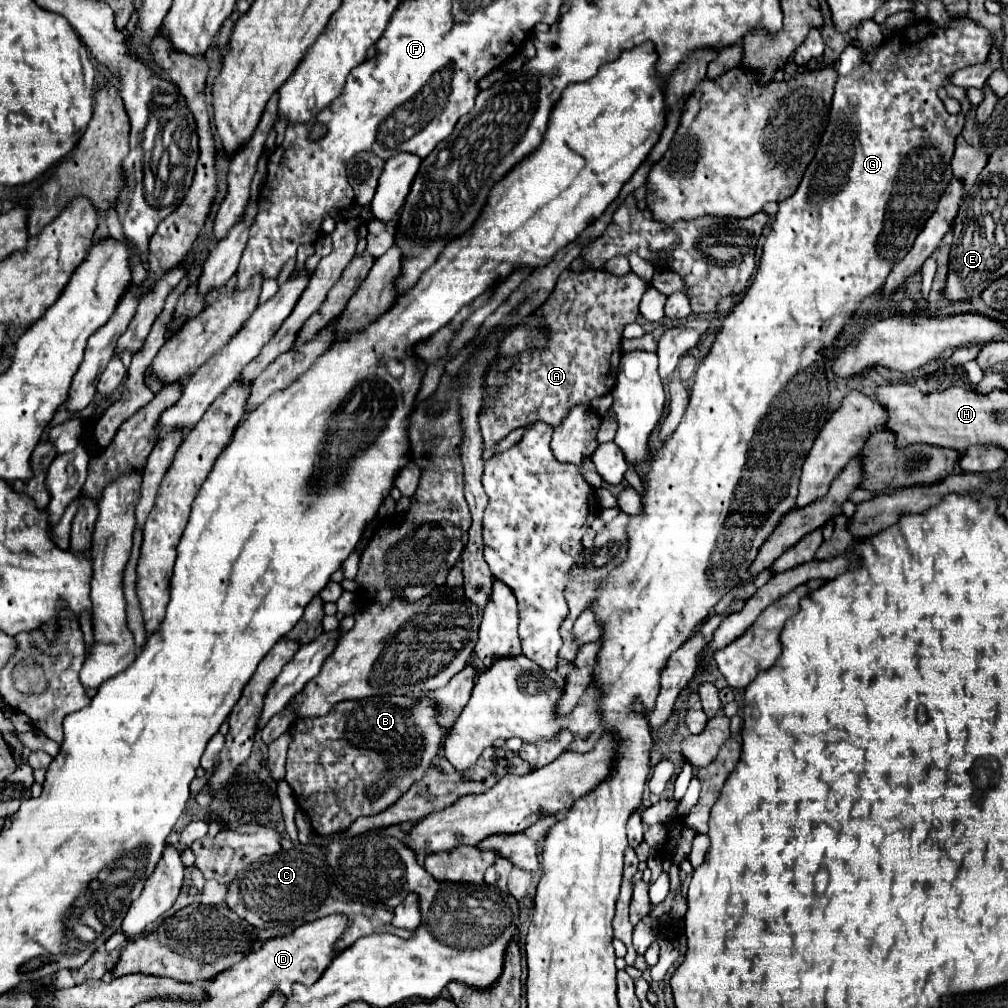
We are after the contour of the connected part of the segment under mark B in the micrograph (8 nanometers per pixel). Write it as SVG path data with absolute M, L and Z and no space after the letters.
M382 696L382 698L362 698L362 700L344 700L340 704L336 704L326 718L324 716L314 716L314 718L298 718L292 726L292 742L288 748L288 762L286 762L286 782L290 784L294 798L298 802L298 808L310 818L312 830L316 832L316 836L332 836L336 832L346 832L348 824L352 824L356 818L360 816L376 816L380 814L384 808L392 806L416 780L422 778L422 774L426 772L426 768L430 766L432 758L438 754L440 750L440 742L444 738L442 728L436 724L434 718L436 710L432 706L432 702L428 698L420 698L420 700L412 700L408 696Z

